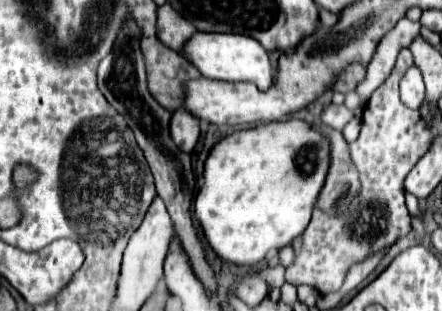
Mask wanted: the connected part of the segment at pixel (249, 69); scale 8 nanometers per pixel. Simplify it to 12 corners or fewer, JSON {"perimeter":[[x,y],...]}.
{"perimeter":[[196,32],[186,56],[204,78],[274,84],[270,58],[244,34]]}

